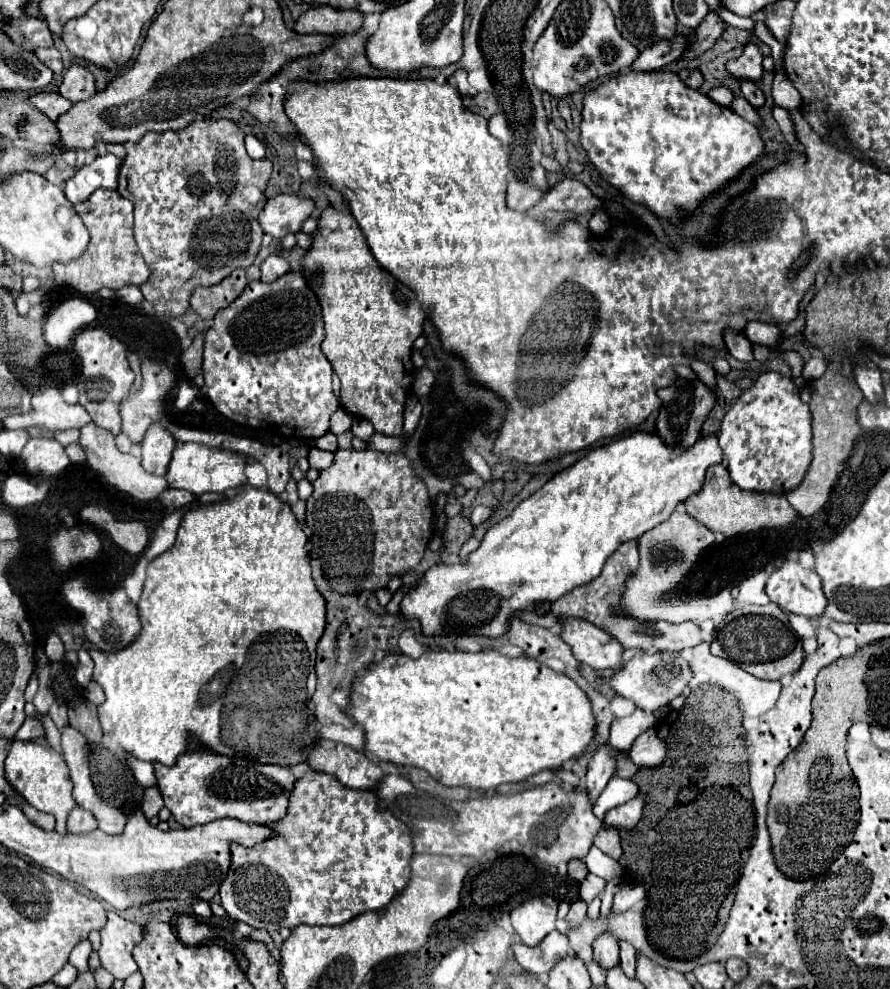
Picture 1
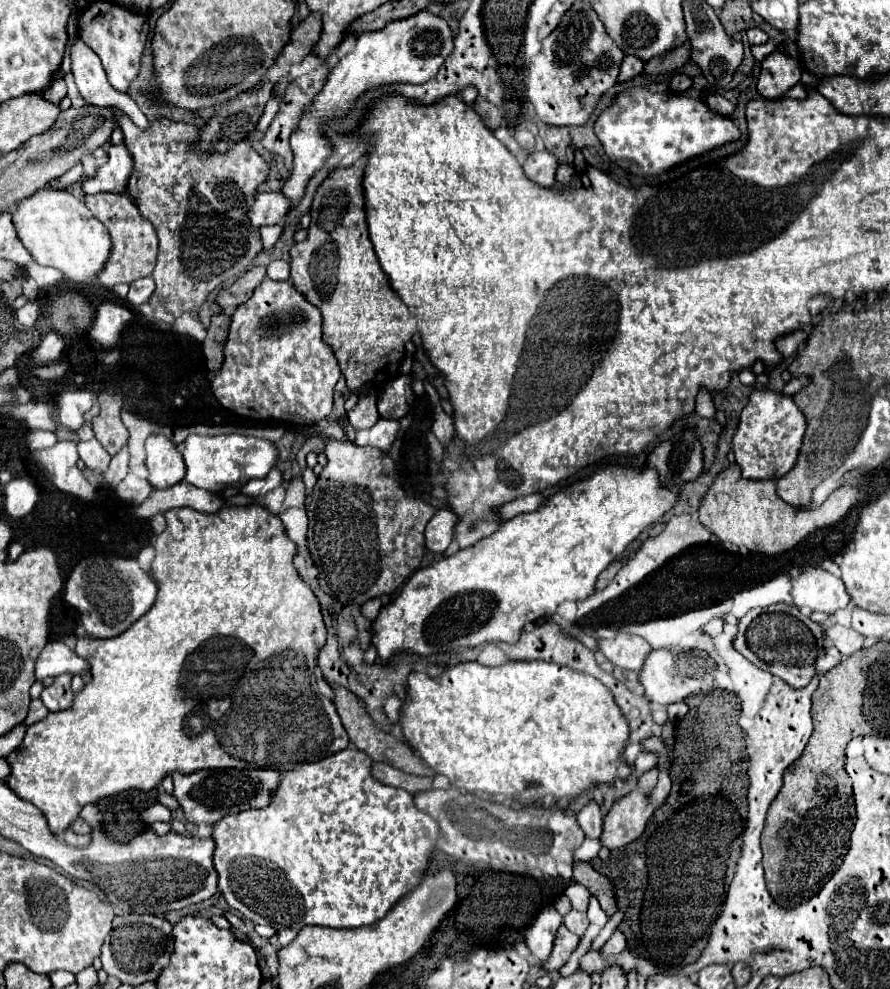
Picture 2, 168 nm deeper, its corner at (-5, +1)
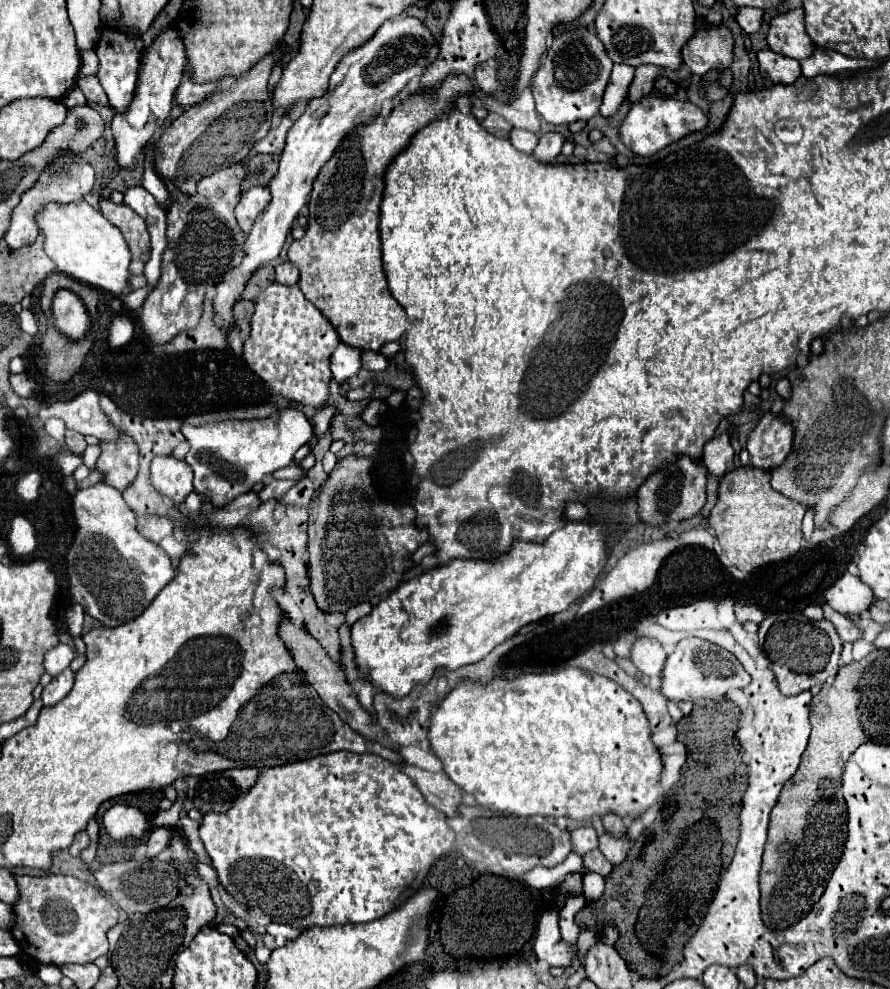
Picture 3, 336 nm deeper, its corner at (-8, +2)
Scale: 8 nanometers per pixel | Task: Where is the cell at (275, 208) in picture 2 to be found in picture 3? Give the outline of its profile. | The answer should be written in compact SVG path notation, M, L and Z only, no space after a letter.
M250 187L248 191L242 193L236 209L234 209L234 215L236 215L236 221L238 221L238 227L248 233L252 229L252 223L256 219L256 215L260 215L266 207L270 199L270 191L268 187Z

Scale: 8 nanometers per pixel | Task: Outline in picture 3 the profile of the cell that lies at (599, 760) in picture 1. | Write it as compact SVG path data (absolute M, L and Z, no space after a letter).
M580 827L570 831L570 843L572 843L572 853L586 855L588 851L598 847L598 835L592 827Z

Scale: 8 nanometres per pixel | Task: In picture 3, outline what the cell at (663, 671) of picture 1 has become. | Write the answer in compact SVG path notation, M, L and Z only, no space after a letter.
M684 639L676 645L676 651L666 659L662 675L662 695L670 701L712 701L724 699L730 689L742 689L750 685L750 675L740 661L726 649L708 643L704 639Z

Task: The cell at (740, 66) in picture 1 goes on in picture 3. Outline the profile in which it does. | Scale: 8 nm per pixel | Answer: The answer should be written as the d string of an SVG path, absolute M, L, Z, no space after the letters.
M802 7L772 17L770 31L768 31L768 45L772 51L792 59L806 59L812 53L814 43L804 29Z

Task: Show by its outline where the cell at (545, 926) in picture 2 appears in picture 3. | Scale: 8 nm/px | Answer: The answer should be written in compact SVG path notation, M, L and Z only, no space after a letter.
M558 909L542 913L537 925L533 951L538 959L546 961L550 967L570 967L578 957L578 947L566 947L560 927L558 927Z

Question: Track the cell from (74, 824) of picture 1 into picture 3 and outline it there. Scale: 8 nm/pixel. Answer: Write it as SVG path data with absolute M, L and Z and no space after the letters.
M82 831L80 835L76 835L76 839L74 839L74 843L70 845L70 849L68 849L68 851L70 851L74 857L78 857L78 855L80 855L80 851L82 851L82 849L86 849L88 845L90 845L90 837L88 837L88 833L86 833L86 831Z

